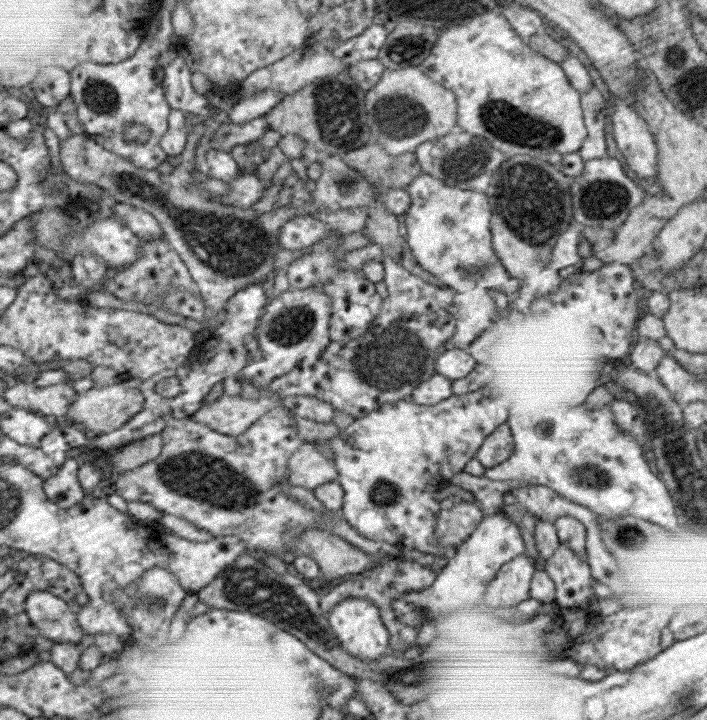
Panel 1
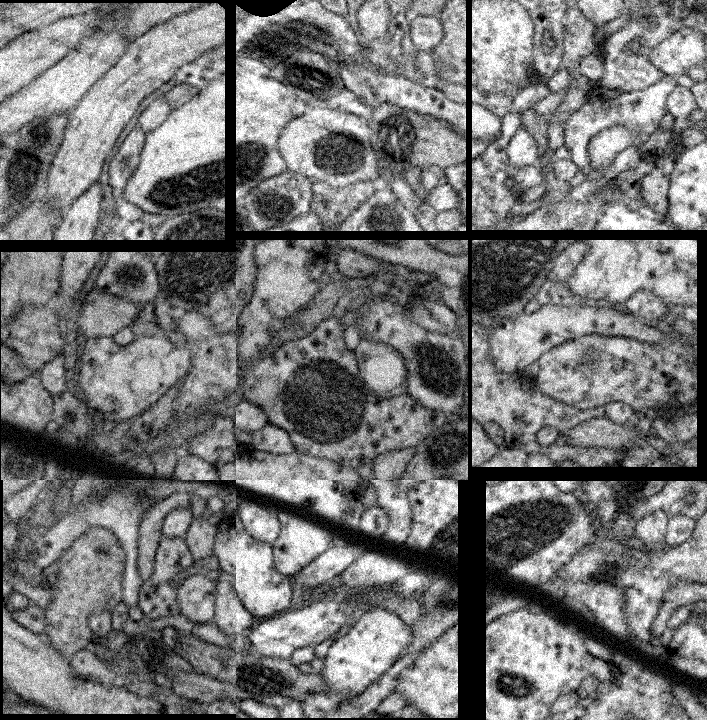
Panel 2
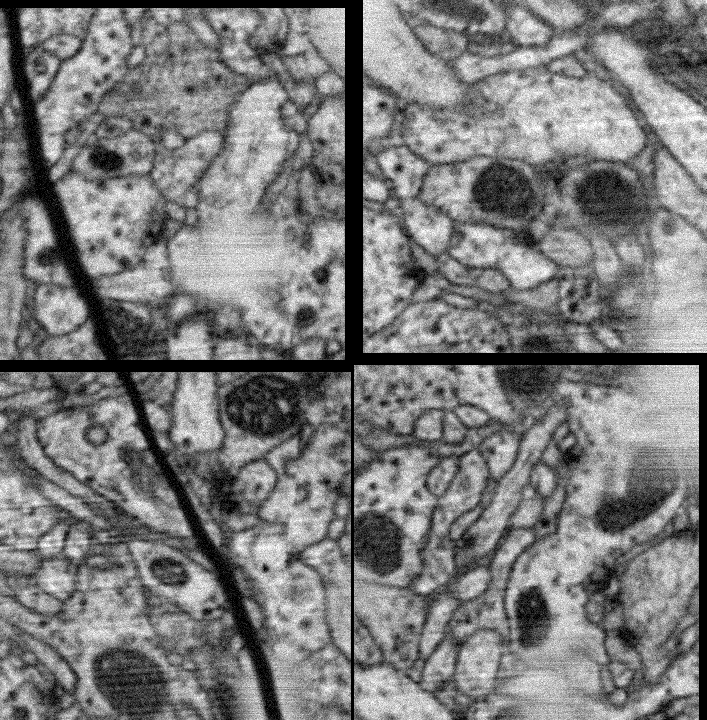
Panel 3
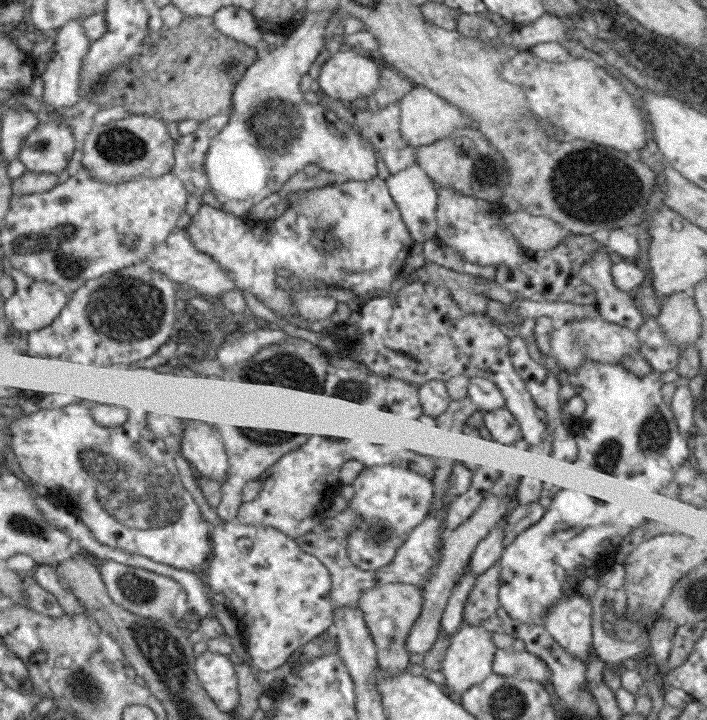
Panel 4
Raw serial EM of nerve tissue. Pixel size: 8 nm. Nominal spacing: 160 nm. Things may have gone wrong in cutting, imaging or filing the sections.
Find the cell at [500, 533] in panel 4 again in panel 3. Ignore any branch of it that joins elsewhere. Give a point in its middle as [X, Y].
[475, 582]

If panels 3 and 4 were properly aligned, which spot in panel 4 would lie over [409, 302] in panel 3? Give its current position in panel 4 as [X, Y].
[397, 286]

